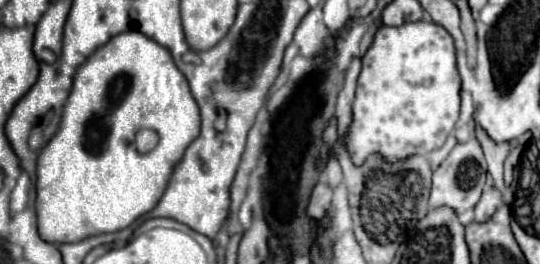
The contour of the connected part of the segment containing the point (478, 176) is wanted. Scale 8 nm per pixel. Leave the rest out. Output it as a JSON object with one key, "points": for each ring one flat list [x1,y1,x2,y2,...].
{"points":[[472,138,468,142,456,144,454,150,448,154,448,158,436,168,432,176,432,188,430,188,430,206,450,206,458,214,472,210,482,194,482,188,486,184,486,158,482,152,482,144,478,138]]}

